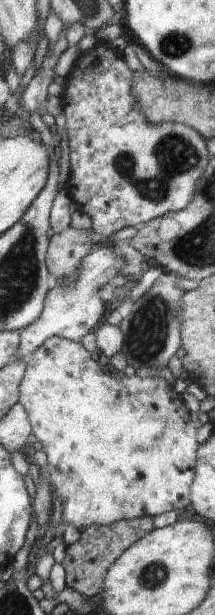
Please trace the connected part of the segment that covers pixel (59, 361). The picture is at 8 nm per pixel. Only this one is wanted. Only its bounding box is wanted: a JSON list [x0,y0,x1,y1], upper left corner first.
[19,336,199,531]

